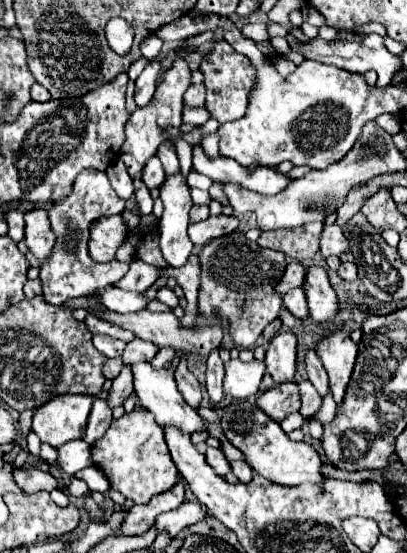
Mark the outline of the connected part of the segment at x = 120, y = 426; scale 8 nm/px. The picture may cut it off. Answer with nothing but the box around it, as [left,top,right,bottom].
[91,408,177,504]

